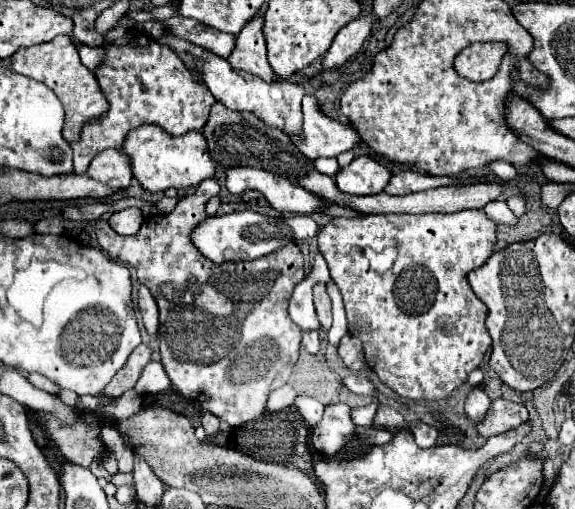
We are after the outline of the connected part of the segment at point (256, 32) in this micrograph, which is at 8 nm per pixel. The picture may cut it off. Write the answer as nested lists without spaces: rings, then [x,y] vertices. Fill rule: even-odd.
[[[255,16],[237,34],[235,50],[229,56],[229,64],[243,72],[251,72],[265,82],[273,82],[273,70],[267,62],[267,48],[263,38],[263,18]]]

